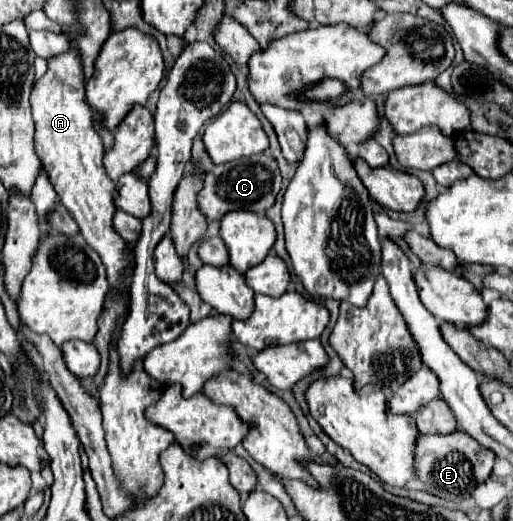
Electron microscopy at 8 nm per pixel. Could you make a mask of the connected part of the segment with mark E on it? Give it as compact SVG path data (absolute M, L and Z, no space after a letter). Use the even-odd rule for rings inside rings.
M449 433L449 435L421 435L415 443L415 475L423 483L423 489L431 495L437 495L447 501L461 501L473 493L473 489L489 479L493 469L495 453L479 445L467 433Z

